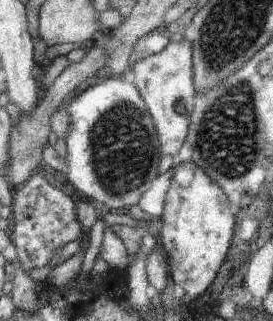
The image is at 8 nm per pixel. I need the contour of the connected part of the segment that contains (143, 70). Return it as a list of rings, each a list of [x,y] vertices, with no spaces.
[[[186,38],[178,42],[170,41],[159,53],[132,61],[133,85],[139,90],[143,101],[154,121],[159,143],[161,143],[161,165],[159,174],[168,172],[173,165],[173,157],[181,151],[187,140],[190,113],[196,99],[194,71],[192,66],[192,45]]]

